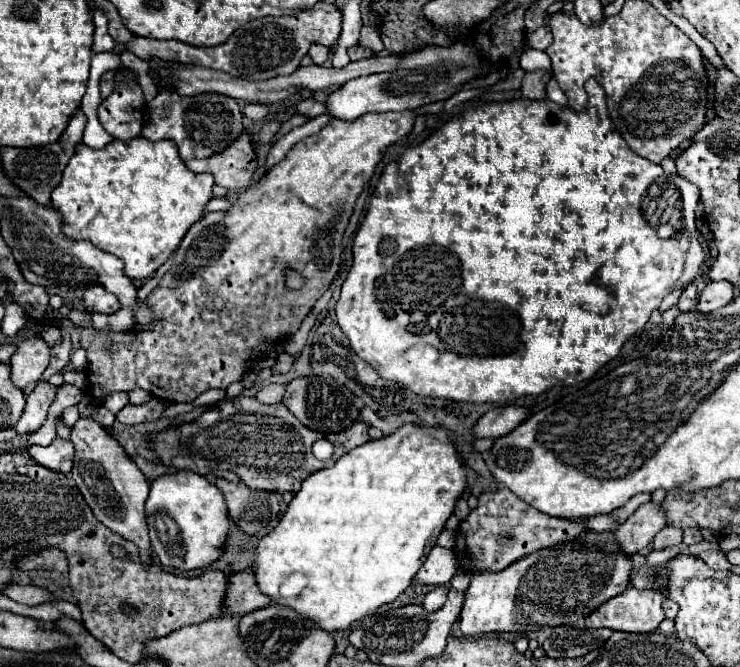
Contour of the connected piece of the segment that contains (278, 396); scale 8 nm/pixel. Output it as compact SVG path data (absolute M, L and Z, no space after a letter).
M265 385L255 393L255 399L259 403L273 405L273 403L279 403L283 399L283 393L285 393L285 385Z

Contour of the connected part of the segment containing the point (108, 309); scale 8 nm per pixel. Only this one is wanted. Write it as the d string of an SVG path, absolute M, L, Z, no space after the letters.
M91 285L85 295L83 295L83 303L85 309L89 313L117 313L121 309L117 297L113 293L109 293L107 289L103 289L103 285Z

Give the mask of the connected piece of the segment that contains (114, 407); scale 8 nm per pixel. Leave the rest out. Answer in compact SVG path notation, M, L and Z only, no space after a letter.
M111 393L105 397L103 405L111 411L111 413L119 413L125 405L127 405L127 393Z

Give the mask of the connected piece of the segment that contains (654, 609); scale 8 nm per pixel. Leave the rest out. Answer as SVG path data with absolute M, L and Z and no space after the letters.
M629 587L627 593L613 597L603 603L591 617L587 617L589 627L607 627L613 631L629 633L651 633L665 619L663 613L663 593L653 589Z

